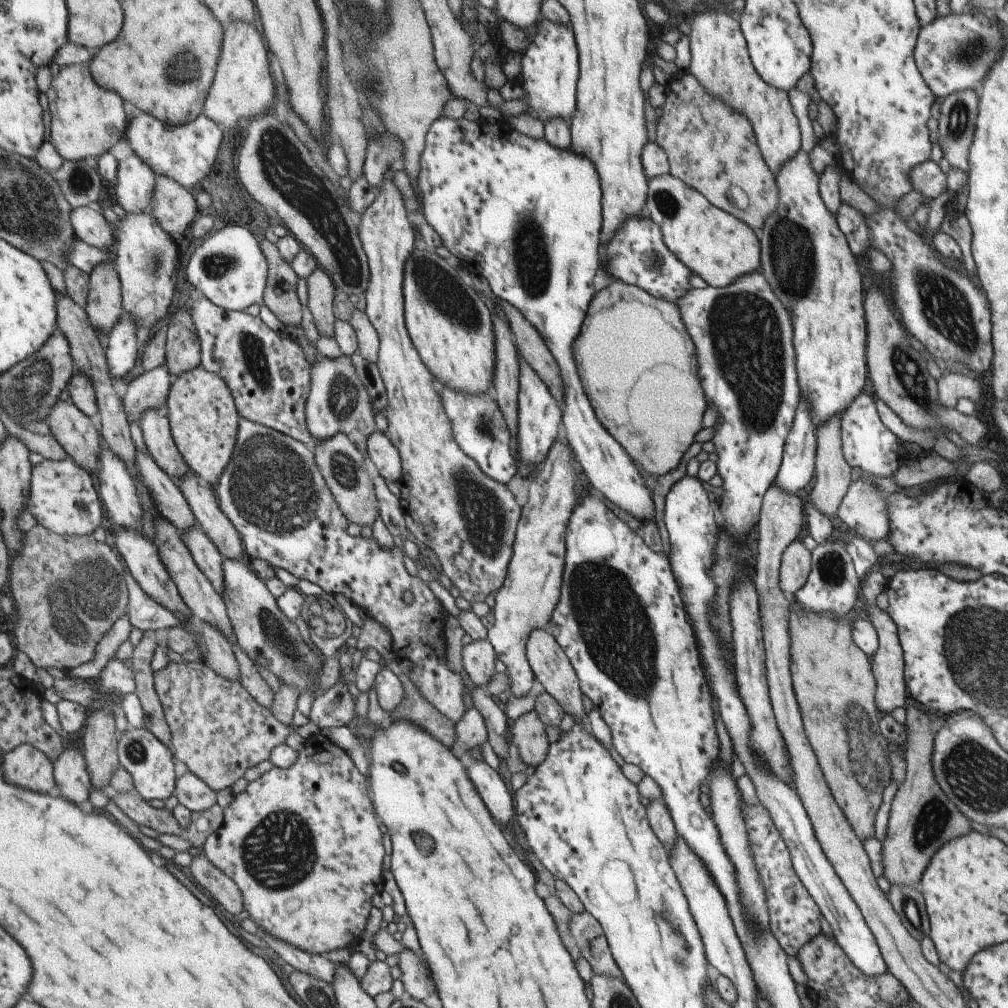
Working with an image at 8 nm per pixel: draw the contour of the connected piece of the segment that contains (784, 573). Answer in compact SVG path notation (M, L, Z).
M800 541L788 544L781 554L778 585L786 596L794 595L804 584L811 566L811 552Z

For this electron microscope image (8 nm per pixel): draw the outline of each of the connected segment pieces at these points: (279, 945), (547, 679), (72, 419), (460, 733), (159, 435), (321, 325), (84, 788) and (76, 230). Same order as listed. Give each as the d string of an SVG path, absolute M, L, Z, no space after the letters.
M261 932L259 936L266 944L267 948L271 949L283 962L290 964L294 970L305 972L317 980L323 980L331 983L335 976L335 963L329 962L327 958L320 955L313 955L303 952L283 940L277 940L273 936L269 936L267 932Z
M546 629L533 630L529 634L527 644L525 644L525 656L527 664L529 664L529 668L531 668L531 672L534 674L534 678L539 680L544 690L549 693L549 696L552 696L557 701L563 712L567 713L575 724L579 724L581 728L590 732L587 713L582 704L582 692L579 688L575 672L561 647L556 644L555 639Z
M57 400L43 421L49 427L50 435L63 448L67 457L71 458L79 468L85 469L85 472L93 471L92 473L97 474L97 468L99 468L97 454L99 454L102 439L101 436L97 436L86 414L83 414L70 400L66 402Z
M468 706L461 716L461 720L454 724L455 726L455 740L449 747L449 750L453 752L459 760L464 760L466 753L475 746L480 746L485 740L486 728L483 724L483 718L481 714L475 710L472 706Z
M145 410L139 416L137 425L141 429L148 455L167 476L179 482L183 476L191 473L173 442L165 416L159 416L157 410Z
M317 266L305 278L307 289L307 308L313 317L313 324L318 336L332 336L334 316L332 313L332 299L334 285L327 274Z
M63 749L52 762L54 793L71 804L79 804L87 799L91 789L83 756L77 750Z
M76 207L68 215L74 237L88 246L111 251L113 245L111 224L101 216L97 207Z

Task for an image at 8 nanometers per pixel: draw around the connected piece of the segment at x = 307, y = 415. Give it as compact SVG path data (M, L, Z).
M317 354L317 360L310 365L309 394L304 404L304 418L307 432L313 440L321 442L333 436L335 432L348 432L357 428L361 420L361 434L367 437L375 432L377 426L373 421L373 408L369 402L369 394L355 373L349 356L325 358Z

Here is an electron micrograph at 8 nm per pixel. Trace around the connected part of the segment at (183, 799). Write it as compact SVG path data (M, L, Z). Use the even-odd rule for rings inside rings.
M189 771L175 776L173 794L190 811L207 810L216 804L215 793Z

